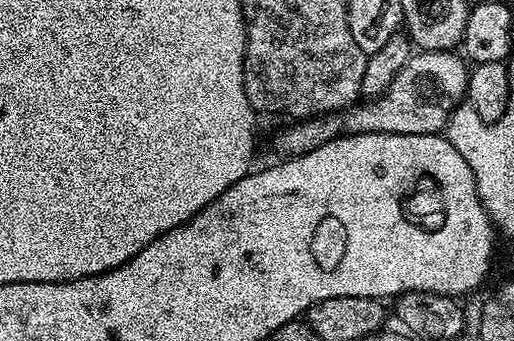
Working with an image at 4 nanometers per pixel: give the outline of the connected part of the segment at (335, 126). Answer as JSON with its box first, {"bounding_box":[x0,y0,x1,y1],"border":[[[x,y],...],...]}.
{"bounding_box":[276,50,469,158],"border":[[[451,50],[413,53],[380,97],[339,112],[293,121],[288,124],[292,126],[284,126],[277,132],[276,150],[280,156],[297,158],[345,134],[439,134],[457,106],[465,101],[469,69],[469,63]]]}

